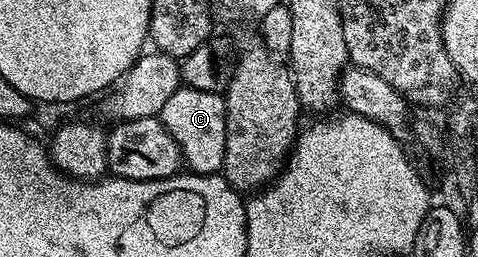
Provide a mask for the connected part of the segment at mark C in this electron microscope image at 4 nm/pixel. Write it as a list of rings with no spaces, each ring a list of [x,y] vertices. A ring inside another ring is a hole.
[[[187,86],[171,93],[167,105],[163,105],[160,121],[175,137],[181,150],[184,166],[194,175],[215,175],[223,168],[225,152],[225,96],[215,91],[200,91]]]

